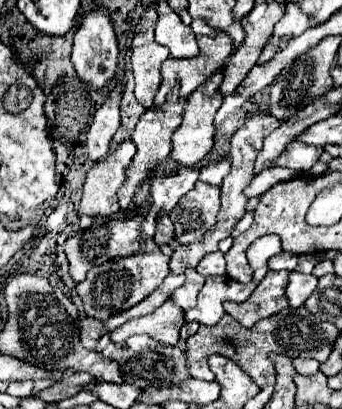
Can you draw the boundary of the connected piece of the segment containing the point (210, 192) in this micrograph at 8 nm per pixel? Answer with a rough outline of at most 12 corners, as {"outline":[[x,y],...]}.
{"outline":[[196,186],[170,212],[174,240],[190,244],[214,226],[220,188]]}

